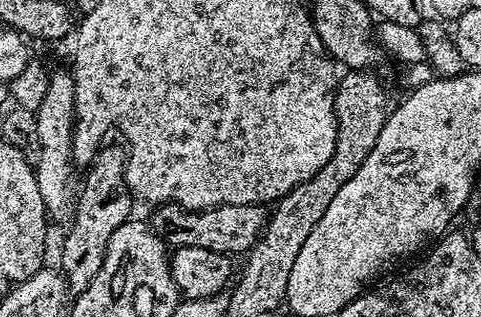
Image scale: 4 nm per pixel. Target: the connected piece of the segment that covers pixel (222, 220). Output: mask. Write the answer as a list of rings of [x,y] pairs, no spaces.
[[[163,204],[154,207],[152,212],[153,233],[161,237],[166,245],[174,249],[203,247],[228,254],[248,253],[265,231],[265,223],[269,220],[269,212],[264,204],[224,204],[218,208],[205,208],[201,212],[193,212],[190,208],[181,208],[177,204]]]

